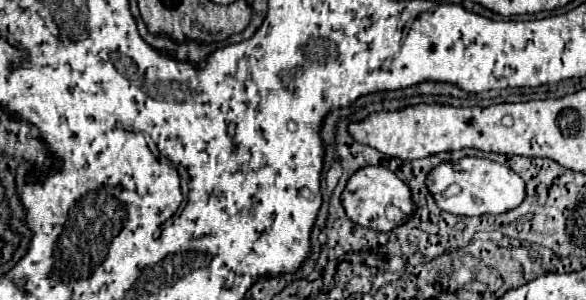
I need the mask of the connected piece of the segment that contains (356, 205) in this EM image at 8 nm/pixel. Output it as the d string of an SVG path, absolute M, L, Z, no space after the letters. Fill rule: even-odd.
M365 167L365 169L359 169L347 183L343 195L343 207L347 211L347 217L361 225L361 227L367 227L367 229L373 229L373 231L381 231L381 233L387 233L387 231L393 231L397 225L395 223L387 223L387 217L385 217L385 209L387 205L393 205L397 207L403 215L405 215L405 221L411 221L413 215L415 215L415 201L411 197L411 191L409 187L389 169L385 167Z

